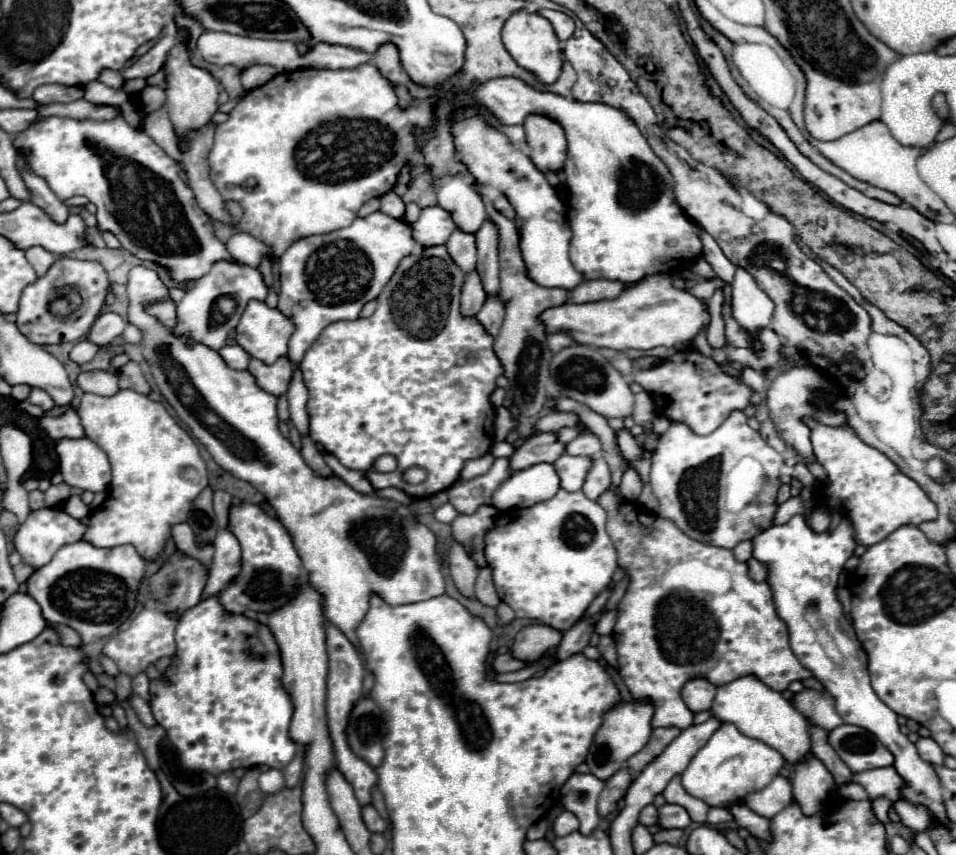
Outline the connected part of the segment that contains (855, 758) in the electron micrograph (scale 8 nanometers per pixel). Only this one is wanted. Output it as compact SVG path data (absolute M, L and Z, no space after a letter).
M839 725L829 731L829 745L853 773L893 765L893 755L877 741L877 737L857 725Z

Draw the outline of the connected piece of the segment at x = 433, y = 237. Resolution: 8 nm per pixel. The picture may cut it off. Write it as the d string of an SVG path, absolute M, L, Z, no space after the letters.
M425 207L421 209L421 217L411 225L413 239L423 247L445 245L453 229L457 227L451 215L441 207Z

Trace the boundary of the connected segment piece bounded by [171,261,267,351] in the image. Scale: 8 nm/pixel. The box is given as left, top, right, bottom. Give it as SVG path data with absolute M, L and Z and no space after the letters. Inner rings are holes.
M219 261L213 265L213 269L205 277L195 281L191 285L191 289L185 293L185 297L177 303L177 325L171 329L171 333L175 337L185 337L189 341L189 345L203 343L203 345L209 345L209 349L219 351L225 345L227 335L237 327L237 321L239 321L241 313L245 311L247 303L251 299L265 299L265 295L267 295L267 287L263 283L259 269L247 267L243 263ZM221 297L233 299L235 307L233 307L231 315L225 315L219 309Z

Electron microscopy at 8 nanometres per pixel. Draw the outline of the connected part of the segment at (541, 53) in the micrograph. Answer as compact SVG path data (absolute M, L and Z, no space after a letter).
M517 11L507 19L503 33L501 33L501 39L503 39L503 45L509 51L509 55L517 61L517 65L521 65L523 69L533 73L537 77L537 81L541 81L543 85L551 85L557 81L557 77L561 75L563 57L561 57L559 39L555 37L553 27L547 19L543 19L537 13Z

